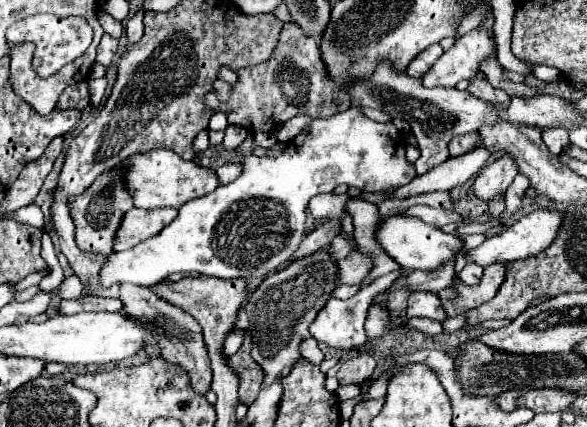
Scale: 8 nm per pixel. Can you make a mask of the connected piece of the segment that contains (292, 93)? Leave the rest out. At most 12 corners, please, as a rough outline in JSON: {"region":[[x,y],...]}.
{"region":[[284,25],[268,63],[238,71],[228,123],[272,133],[300,113],[352,105],[328,79],[316,39]]}

